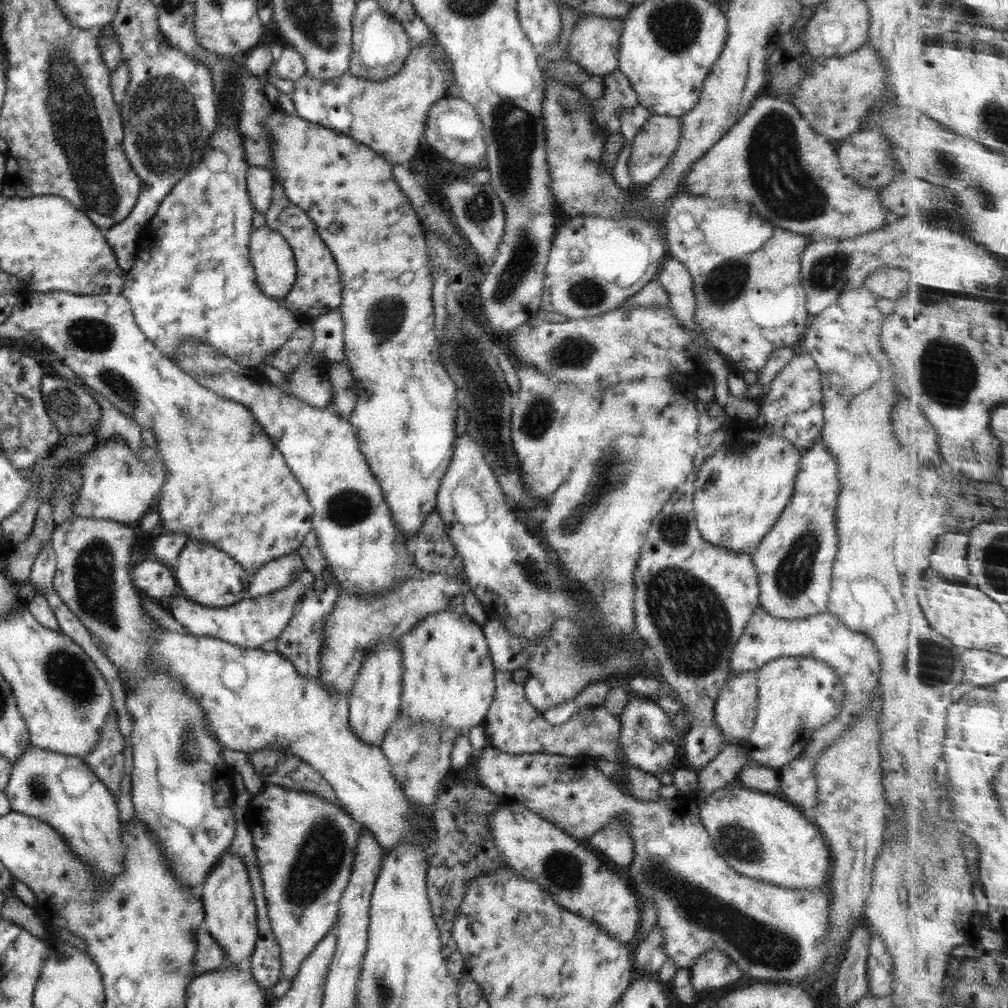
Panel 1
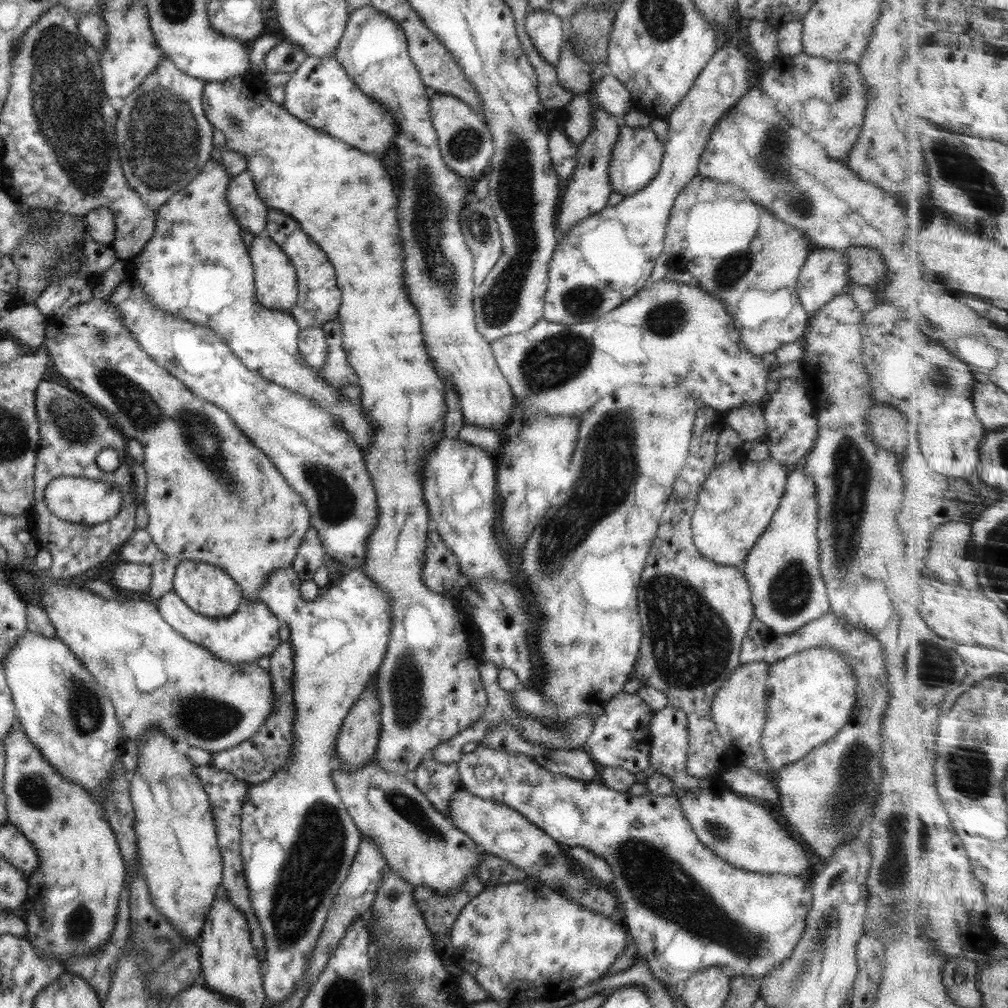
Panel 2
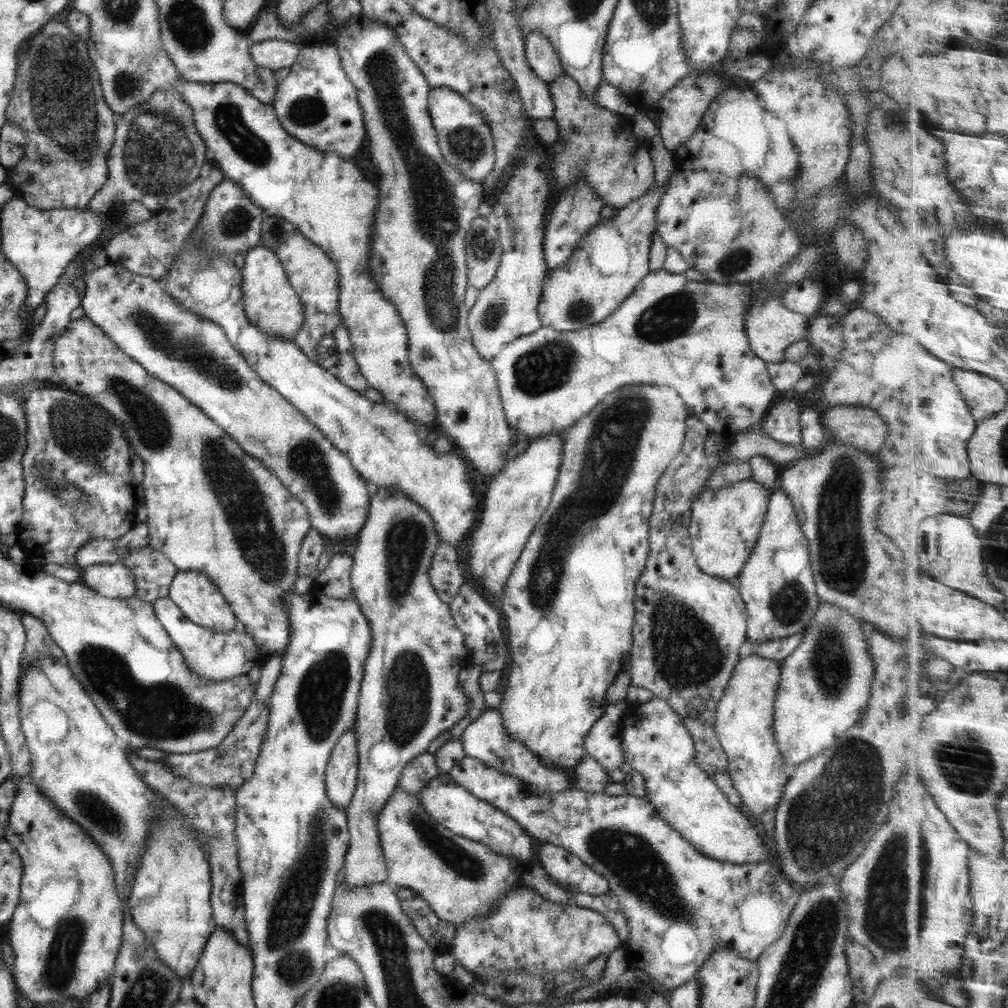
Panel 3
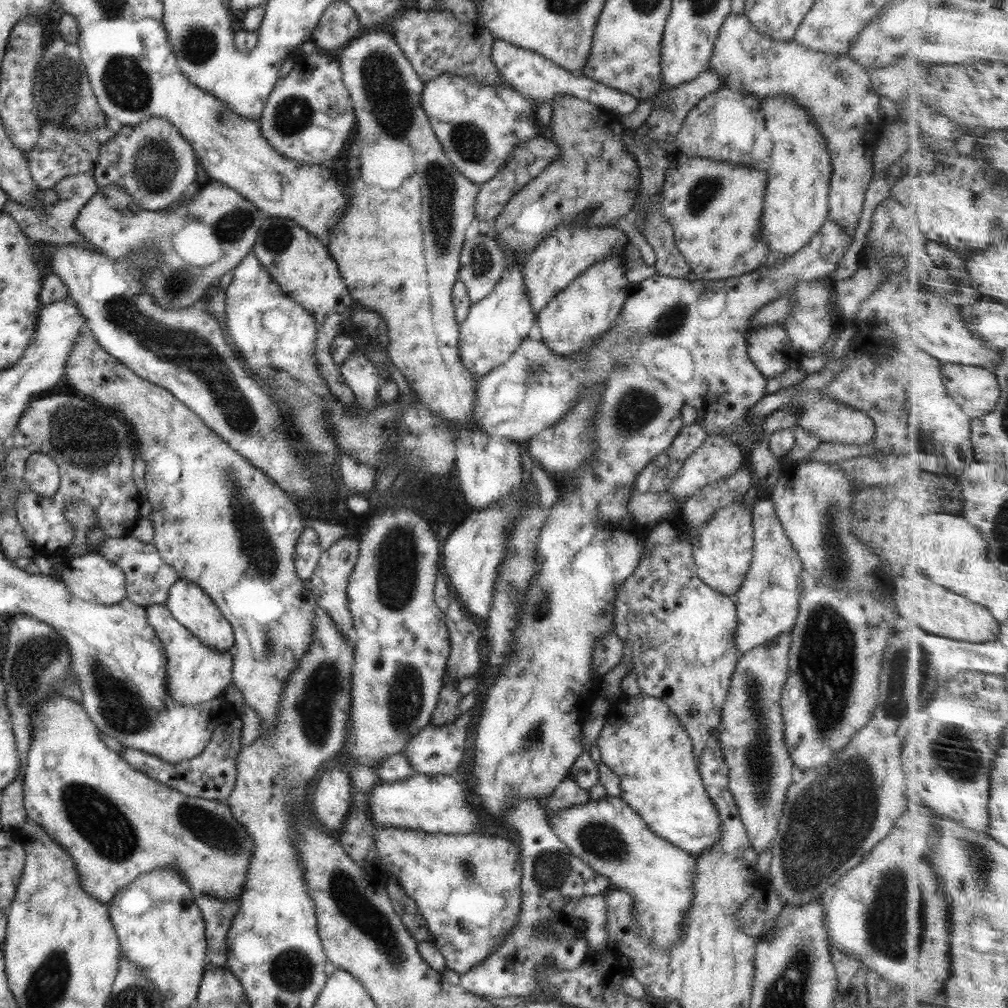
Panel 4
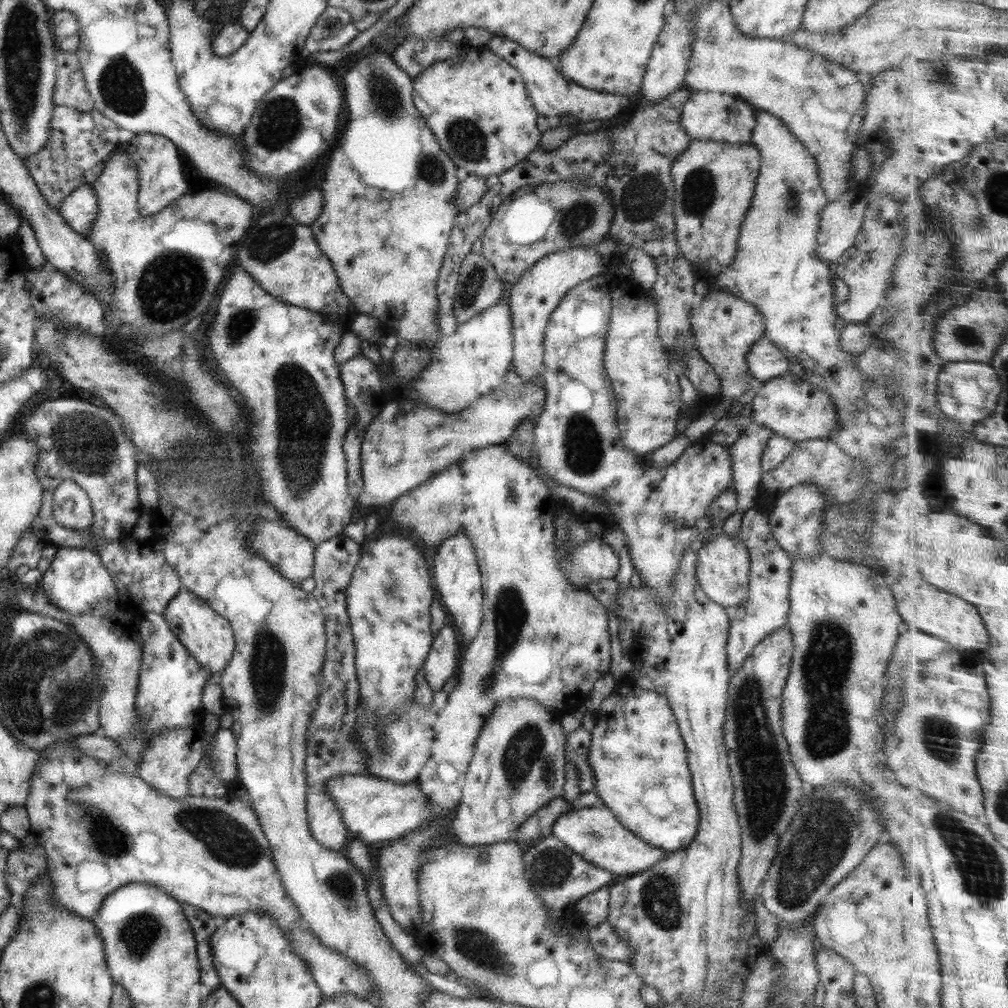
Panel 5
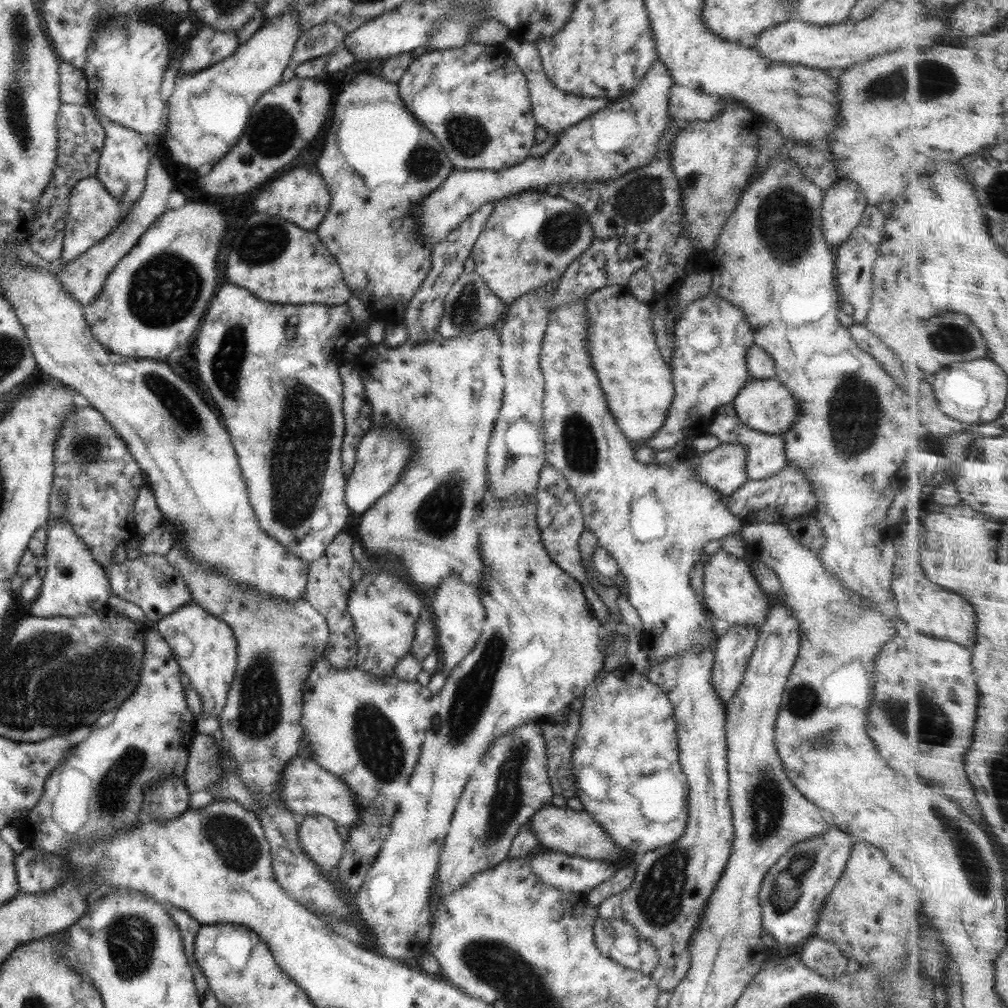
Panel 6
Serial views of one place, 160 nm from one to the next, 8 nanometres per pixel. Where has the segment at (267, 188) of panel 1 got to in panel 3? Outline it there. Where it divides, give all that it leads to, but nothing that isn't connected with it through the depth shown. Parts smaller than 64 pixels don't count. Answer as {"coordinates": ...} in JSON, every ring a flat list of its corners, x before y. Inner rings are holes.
{"coordinates":[[222,179,210,192,204,212,193,231,203,234,206,250,219,250,234,257,237,252,247,253,260,244,264,210,246,197,245,191,236,182]]}

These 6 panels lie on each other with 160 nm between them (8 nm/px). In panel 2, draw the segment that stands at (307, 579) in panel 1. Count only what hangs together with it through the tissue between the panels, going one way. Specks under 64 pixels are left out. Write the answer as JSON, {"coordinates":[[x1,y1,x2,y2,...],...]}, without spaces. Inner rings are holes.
{"coordinates":[[172,590,164,593,157,600,157,608,162,619,186,640,208,649,216,658,243,664,243,662,257,662,262,656,269,656,281,643,279,628,280,621,268,606,260,600,256,603,246,603,240,611,228,617,204,617,190,609,183,600]]}

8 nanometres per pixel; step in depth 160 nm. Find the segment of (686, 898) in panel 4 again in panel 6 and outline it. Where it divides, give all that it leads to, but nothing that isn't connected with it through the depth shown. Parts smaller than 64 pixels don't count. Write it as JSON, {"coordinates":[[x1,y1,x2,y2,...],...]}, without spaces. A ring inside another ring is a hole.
{"coordinates":[[553,804,542,807,540,810,537,810,534,813,532,818,530,818,529,828,534,831,538,842,540,842,542,846,550,850,556,850,577,857,584,857,587,859,607,861,607,863,612,863,611,861,618,860,618,858,624,854,624,851,628,852,627,849,618,846,607,835,607,832,600,825,598,825,598,823,596,823,596,821,594,821,594,819,590,817,590,814,588,814,584,809,578,811,571,809,568,806,557,807]]}

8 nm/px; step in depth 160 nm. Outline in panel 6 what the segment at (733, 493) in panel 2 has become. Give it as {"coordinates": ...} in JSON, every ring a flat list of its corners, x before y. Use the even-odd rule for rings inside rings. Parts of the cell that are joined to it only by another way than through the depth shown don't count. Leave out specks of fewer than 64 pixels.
{"coordinates":[[721,548,711,556,704,558,704,605,716,619,734,624,747,624,760,628,766,623,768,602,756,578,750,572,748,558,738,559,727,554]]}

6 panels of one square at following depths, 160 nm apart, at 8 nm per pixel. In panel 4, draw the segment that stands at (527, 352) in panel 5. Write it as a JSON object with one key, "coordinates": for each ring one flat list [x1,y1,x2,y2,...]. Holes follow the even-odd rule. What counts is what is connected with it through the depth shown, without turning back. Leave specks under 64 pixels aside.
{"coordinates":[[562,224,561,226,559,226,557,228,557,230,555,230,553,232,553,234,549,234,535,249,534,252,532,252,532,254,529,254,529,256,524,260,523,262,523,281,524,281,524,286,526,287,527,290,527,295,528,298,530,299,530,304,533,310,533,313,536,314,536,320,537,320,537,314,550,302,553,300,553,298,559,293,562,292,562,290,564,290,566,288,566,286,568,286,570,283,574,282,576,280,576,278,578,278,587,268,590,268,590,266,592,266,593,264,598,263,607,255,609,254,609,252,617,252,617,250,621,250,620,245,622,245,622,243,624,243,624,241,626,241,626,236,624,236,624,234,622,234,622,232,618,231,616,228,607,228,607,227,589,227,588,226,571,226,570,224]]}

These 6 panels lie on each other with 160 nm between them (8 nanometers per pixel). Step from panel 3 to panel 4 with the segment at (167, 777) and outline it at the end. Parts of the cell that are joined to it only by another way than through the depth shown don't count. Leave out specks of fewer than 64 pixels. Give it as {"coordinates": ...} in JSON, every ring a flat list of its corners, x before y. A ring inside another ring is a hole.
{"coordinates":[[200,894,195,901,205,922,206,960,209,964,223,966,229,951,227,934,240,908,239,898,226,900,213,894]]}

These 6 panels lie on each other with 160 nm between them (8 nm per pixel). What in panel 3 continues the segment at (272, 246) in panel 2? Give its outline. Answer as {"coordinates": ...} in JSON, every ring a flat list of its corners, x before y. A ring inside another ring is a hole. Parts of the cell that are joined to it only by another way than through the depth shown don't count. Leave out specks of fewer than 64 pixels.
{"coordinates":[[256,245,245,253,242,275,242,302,250,322,264,334,278,334,294,342,304,320,303,304,287,279,278,255,263,245]]}

